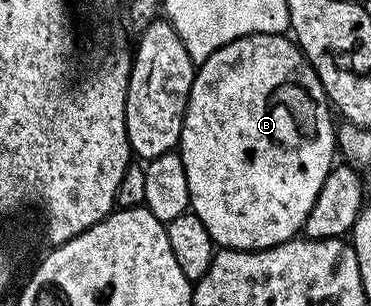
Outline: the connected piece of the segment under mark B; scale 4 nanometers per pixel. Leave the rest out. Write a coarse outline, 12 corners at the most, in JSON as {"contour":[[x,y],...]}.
{"contour":[[304,51],[199,63],[178,153],[217,247],[303,231],[337,157]]}

